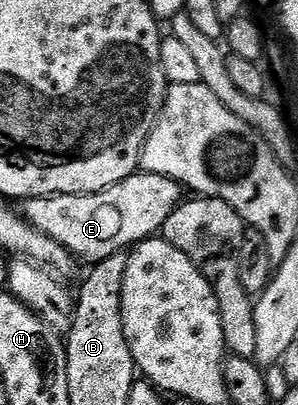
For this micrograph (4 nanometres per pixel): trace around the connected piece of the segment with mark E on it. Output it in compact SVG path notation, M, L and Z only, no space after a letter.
M142 172L133 173L123 182L111 186L95 194L63 194L62 196L30 196L23 204L23 215L30 224L36 226L47 238L59 242L74 258L81 260L85 266L103 262L103 258L111 258L111 254L125 252L147 240L156 237L164 229L167 218L183 202L183 185L178 180L172 180L159 174Z

